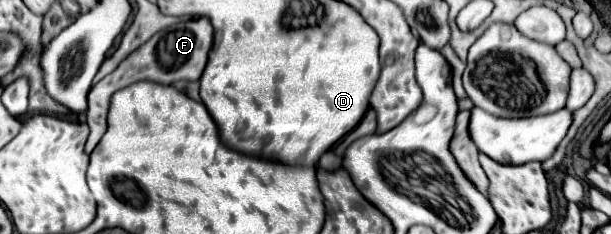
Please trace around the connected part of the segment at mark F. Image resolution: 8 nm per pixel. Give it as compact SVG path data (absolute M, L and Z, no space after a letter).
M197 17L189 21L175 23L159 33L155 33L147 43L143 43L137 51L133 51L127 59L119 63L119 67L103 77L97 85L89 91L89 111L87 111L87 125L89 125L89 137L85 143L85 153L91 153L99 139L103 137L107 129L107 111L109 111L109 99L115 91L137 83L137 81L155 81L163 85L171 85L175 81L197 81L205 69L207 53L213 45L213 27L207 17Z

